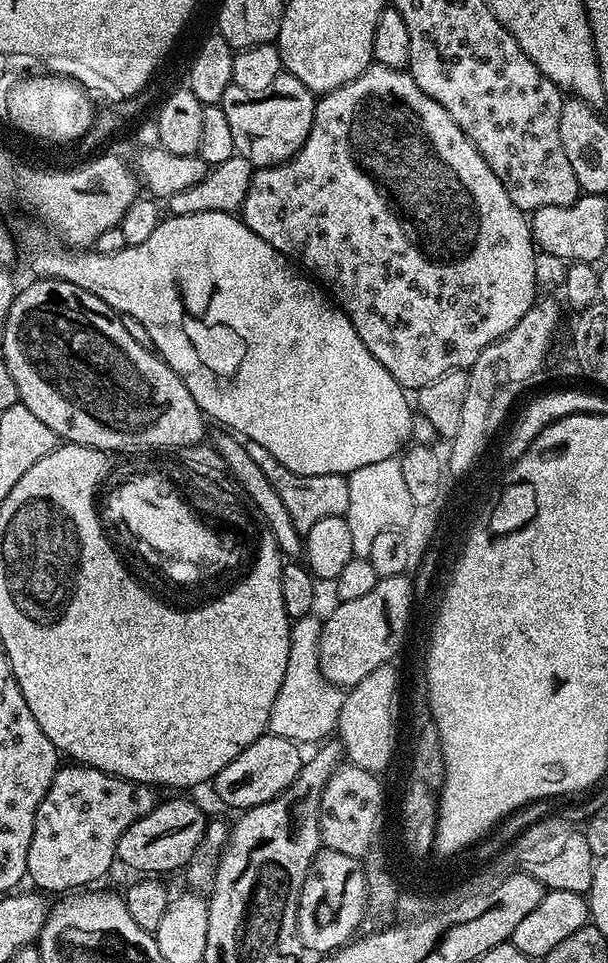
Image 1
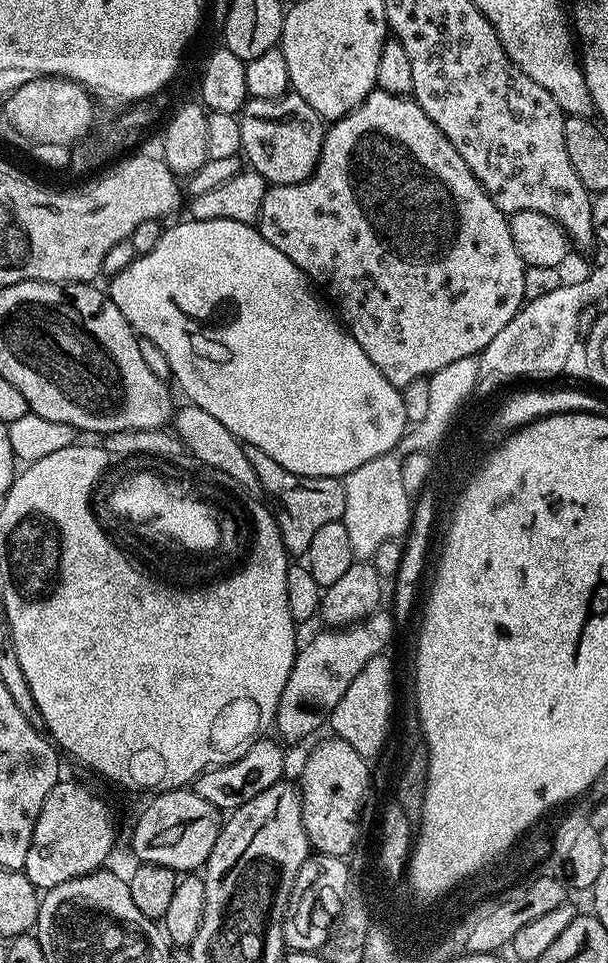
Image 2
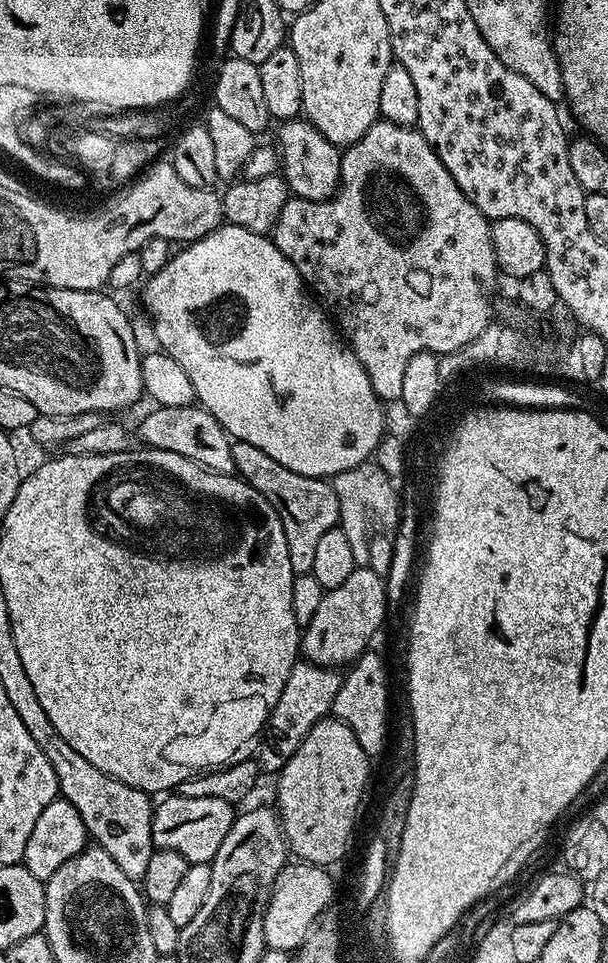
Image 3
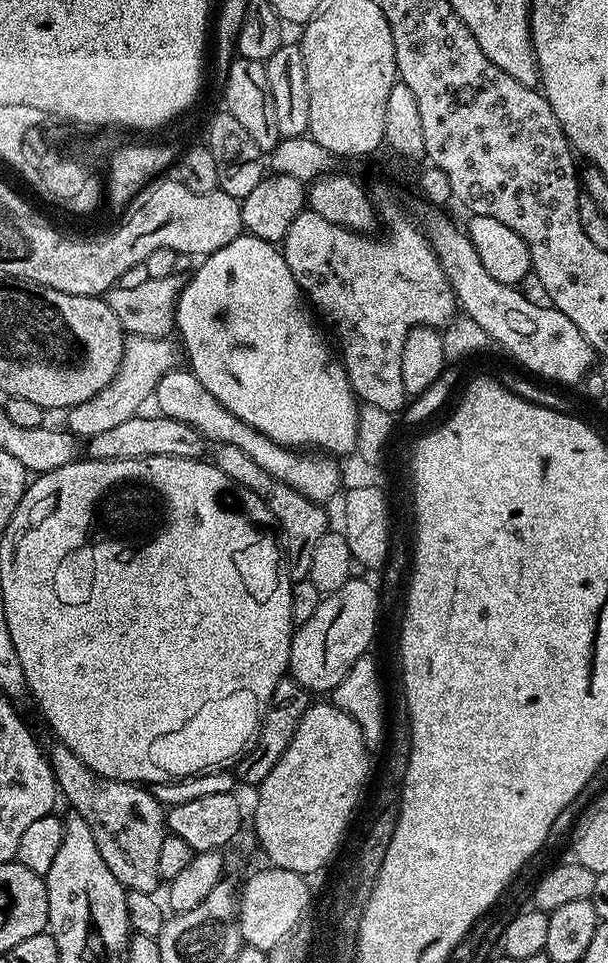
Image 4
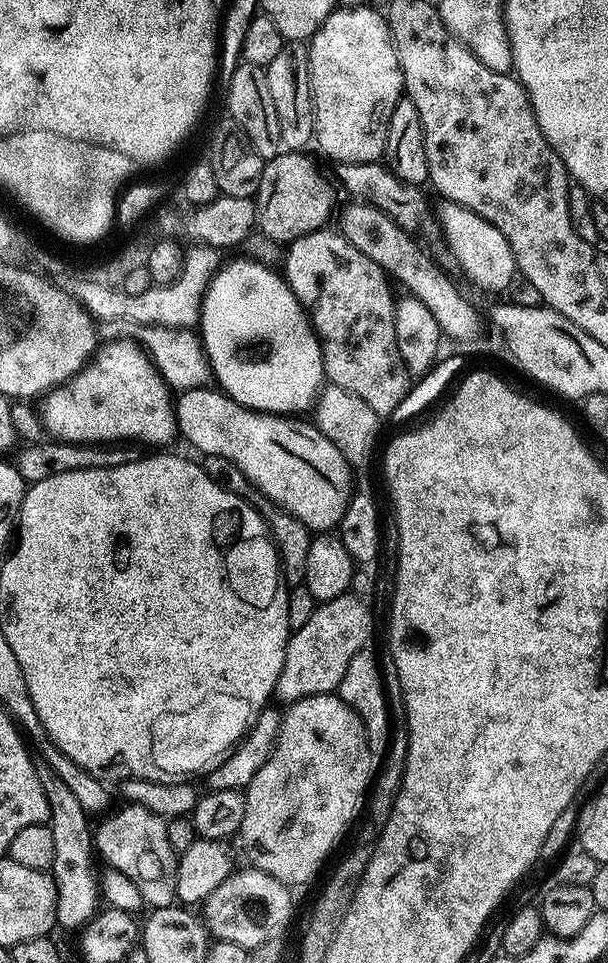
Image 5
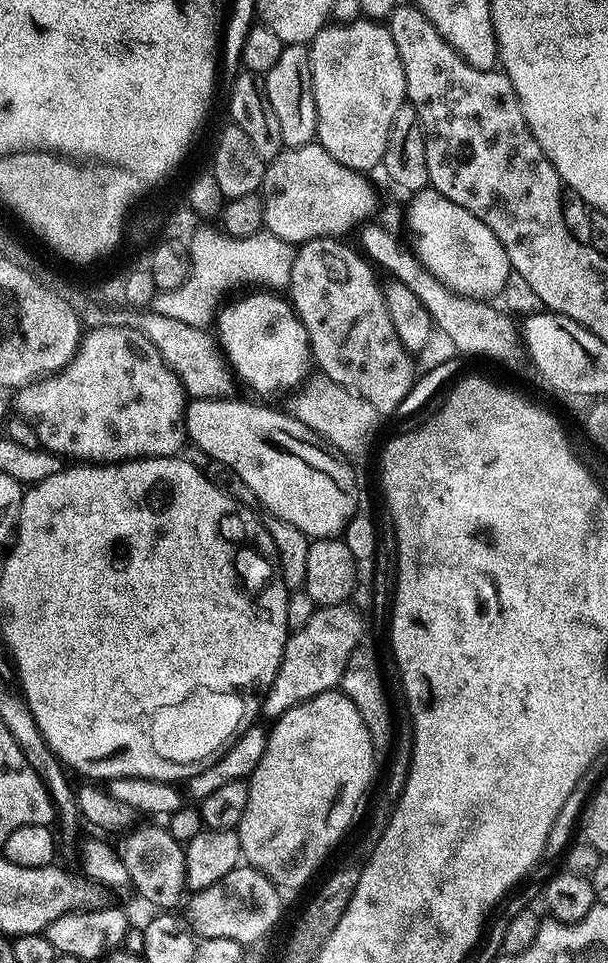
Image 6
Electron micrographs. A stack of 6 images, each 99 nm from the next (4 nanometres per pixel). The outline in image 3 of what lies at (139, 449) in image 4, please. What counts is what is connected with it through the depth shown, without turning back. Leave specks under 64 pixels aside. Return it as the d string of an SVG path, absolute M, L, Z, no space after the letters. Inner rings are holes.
M196 404L186 406L159 406L151 409L140 424L140 436L145 440L149 449L170 450L174 454L182 454L182 458L190 458L203 468L221 472L227 476L236 471L234 454L232 453L233 439L228 432L206 409Z

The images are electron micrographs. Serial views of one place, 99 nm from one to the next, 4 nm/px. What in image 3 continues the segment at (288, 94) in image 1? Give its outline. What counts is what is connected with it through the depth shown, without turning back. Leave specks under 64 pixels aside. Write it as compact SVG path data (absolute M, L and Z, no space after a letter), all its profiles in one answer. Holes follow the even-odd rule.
M297 118L286 120L279 125L280 133L277 134L275 143L278 145L278 168L284 177L284 183L292 196L301 196L303 200L328 200L335 196L336 189L340 187L340 158L341 149L331 144L313 124L307 119Z

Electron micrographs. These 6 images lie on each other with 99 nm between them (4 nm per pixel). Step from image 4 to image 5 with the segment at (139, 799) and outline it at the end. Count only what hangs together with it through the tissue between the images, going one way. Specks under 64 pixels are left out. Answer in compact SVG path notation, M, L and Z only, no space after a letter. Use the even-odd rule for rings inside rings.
M131 802L123 805L94 828L94 844L100 852L141 891L149 909L169 907L176 900L178 854L170 846L168 826L158 814Z

